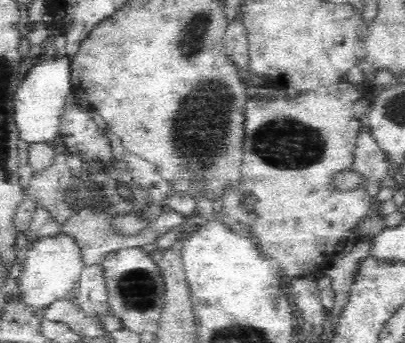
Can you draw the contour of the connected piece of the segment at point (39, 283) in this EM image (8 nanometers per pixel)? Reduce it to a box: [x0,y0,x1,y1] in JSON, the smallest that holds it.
[16,230,85,311]

